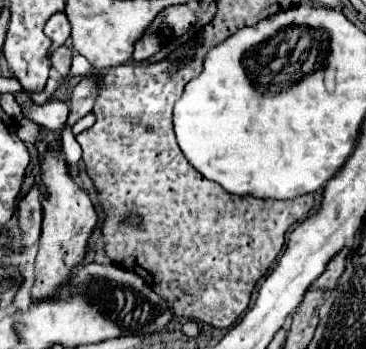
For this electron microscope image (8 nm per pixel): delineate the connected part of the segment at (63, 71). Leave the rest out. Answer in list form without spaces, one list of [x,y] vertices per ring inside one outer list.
[[[61,45],[61,47],[57,47],[53,53],[51,53],[51,63],[53,63],[53,67],[59,71],[59,75],[65,79],[65,77],[69,77],[69,73],[71,73],[71,59],[73,59],[73,47],[69,47],[69,45]]]

